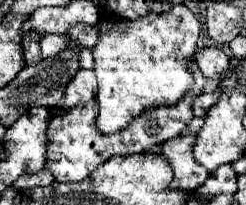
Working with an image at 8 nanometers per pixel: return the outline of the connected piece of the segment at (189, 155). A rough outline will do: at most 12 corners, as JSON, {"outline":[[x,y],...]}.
{"outline":[[195,135],[161,147],[175,173],[171,189],[197,189],[209,177],[193,157]]}

